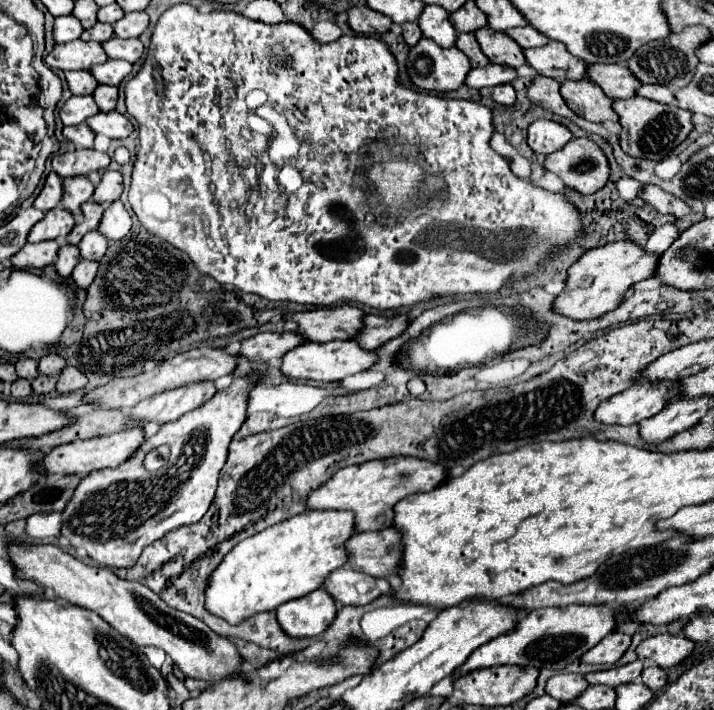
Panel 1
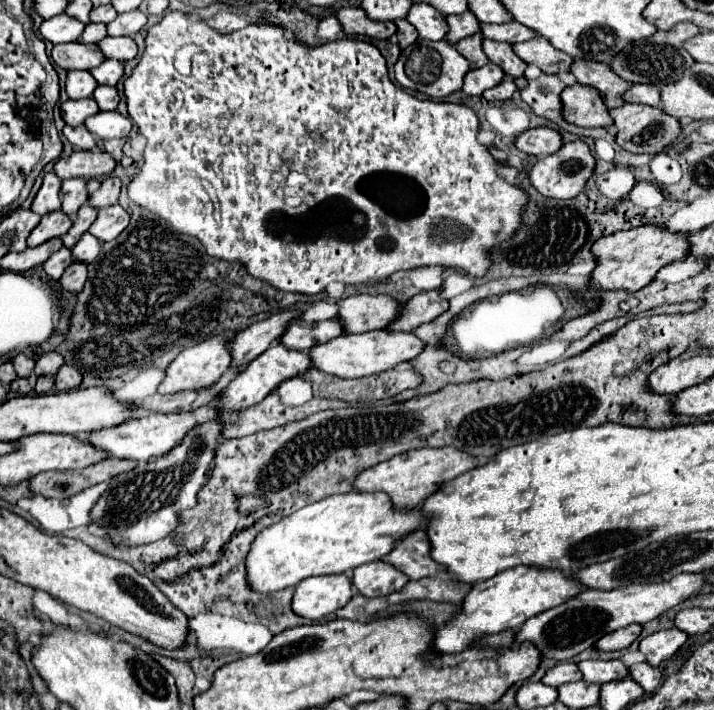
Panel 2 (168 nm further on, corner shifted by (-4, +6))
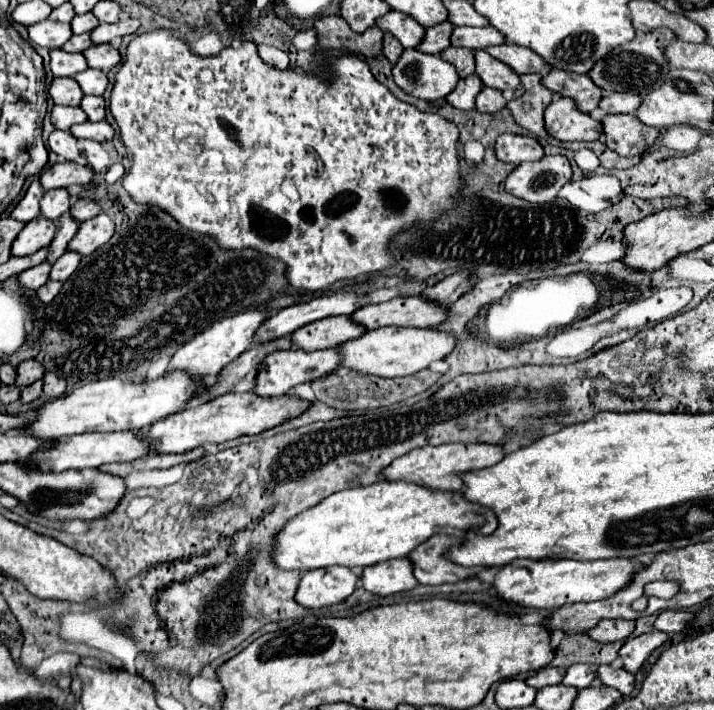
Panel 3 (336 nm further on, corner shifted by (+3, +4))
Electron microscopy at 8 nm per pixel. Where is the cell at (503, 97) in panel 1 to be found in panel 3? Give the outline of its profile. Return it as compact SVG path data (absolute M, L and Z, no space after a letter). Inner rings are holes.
M483 88L477 96L477 110L479 112L489 112L489 114L495 114L499 112L501 108L505 108L507 100L503 98L503 92L497 92L495 88Z

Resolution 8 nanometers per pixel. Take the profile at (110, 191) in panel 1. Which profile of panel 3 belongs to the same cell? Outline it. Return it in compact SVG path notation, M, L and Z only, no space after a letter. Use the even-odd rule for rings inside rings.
M79 198L71 206L71 216L77 222L85 222L89 218L95 218L99 212L101 212L101 204L97 204L97 200L93 200L93 198Z

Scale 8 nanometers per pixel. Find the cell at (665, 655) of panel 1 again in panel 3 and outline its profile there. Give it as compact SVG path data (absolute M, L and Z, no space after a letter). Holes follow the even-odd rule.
M653 630L653 632L641 634L641 636L629 638L623 644L623 648L619 650L619 656L623 658L625 670L637 672L645 664L645 660L651 656L651 652L655 648L663 646L667 640L669 640L669 636L665 632L659 632L659 630Z

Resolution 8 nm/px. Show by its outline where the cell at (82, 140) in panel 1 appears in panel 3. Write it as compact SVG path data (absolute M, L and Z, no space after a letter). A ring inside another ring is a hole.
M55 130L49 136L49 148L61 158L69 162L77 162L81 158L81 152L77 148L77 138L71 132L65 130Z

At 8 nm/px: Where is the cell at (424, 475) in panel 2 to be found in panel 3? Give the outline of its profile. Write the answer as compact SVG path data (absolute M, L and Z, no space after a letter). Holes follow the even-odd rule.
M441 444L441 446L423 446L417 448L405 456L399 456L397 460L393 460L393 464L389 464L389 468L381 470L381 478L379 480L387 480L387 482L411 482L429 490L461 490L463 484L457 478L457 472L465 472L465 470L477 470L477 468L487 468L497 464L503 458L503 450L501 446L493 446L493 444Z

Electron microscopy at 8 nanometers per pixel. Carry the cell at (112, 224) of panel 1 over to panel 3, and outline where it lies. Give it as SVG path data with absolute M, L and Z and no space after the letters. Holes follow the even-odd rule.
M101 212L93 220L85 220L85 224L79 226L79 232L69 242L69 250L87 256L101 248L113 236L113 232L115 232L113 220L105 212Z

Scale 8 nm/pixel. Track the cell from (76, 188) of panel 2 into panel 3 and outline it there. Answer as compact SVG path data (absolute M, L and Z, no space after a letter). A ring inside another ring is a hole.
M55 188L53 192L45 192L41 200L41 216L49 220L57 220L67 214L71 208L71 194L67 188Z

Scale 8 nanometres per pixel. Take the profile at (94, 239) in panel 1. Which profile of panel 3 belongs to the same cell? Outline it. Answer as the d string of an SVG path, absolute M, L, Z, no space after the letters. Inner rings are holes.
M67 250L51 268L51 280L67 280L75 270L77 270L77 264L81 262L81 254L77 252L71 252Z

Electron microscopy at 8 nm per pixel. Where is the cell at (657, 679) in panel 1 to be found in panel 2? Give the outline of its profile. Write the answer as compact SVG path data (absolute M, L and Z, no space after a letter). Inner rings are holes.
M646 662L632 664L632 666L628 668L628 672L630 672L630 678L632 678L634 682L638 682L638 684L644 688L644 692L648 692L648 694L652 694L652 692L660 686L660 682L662 682L660 670L658 670L658 668L652 668L652 666L646 664Z

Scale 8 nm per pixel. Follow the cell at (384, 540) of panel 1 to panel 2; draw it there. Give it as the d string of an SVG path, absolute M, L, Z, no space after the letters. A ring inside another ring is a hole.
M416 530L416 534L412 534L396 544L392 554L388 554L386 562L396 566L398 570L402 570L410 580L428 578L428 576L434 576L444 570L444 566L440 566L438 562L432 560L430 550L432 550L432 546L430 546L428 534L424 530Z

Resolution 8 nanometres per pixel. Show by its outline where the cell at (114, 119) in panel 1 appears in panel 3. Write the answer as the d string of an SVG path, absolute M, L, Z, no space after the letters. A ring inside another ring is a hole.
M101 120L101 122L75 124L71 128L71 134L75 138L91 138L91 140L97 140L97 142L109 142L109 140L113 140L115 130L107 120Z

